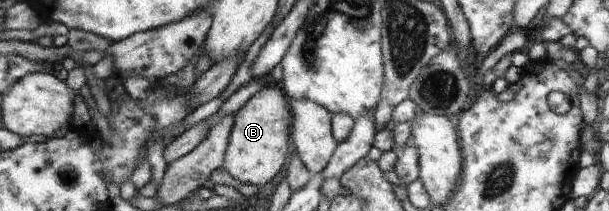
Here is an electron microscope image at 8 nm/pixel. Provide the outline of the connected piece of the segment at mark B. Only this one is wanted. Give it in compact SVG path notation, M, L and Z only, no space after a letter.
M266 85L234 114L222 166L241 184L264 186L268 181L276 181L275 175L283 169L287 153L290 154L291 127L292 111L287 95Z

